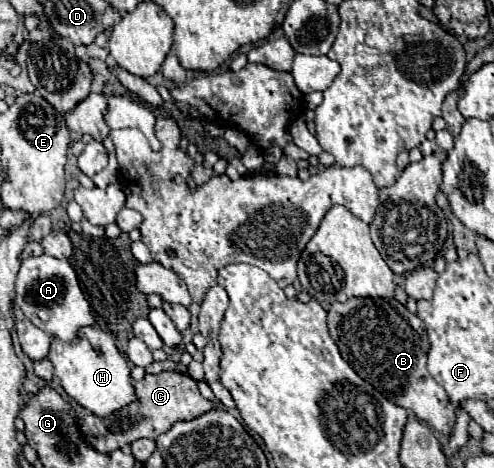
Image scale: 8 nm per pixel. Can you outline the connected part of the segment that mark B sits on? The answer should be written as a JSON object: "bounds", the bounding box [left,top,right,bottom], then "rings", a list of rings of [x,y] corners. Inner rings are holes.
{"bounds":[327,298,455,436],"rings":[[[351,298],[345,304],[335,302],[331,304],[327,312],[327,326],[335,340],[335,344],[341,350],[341,356],[347,360],[347,364],[363,378],[367,380],[377,392],[387,396],[393,404],[399,404],[405,410],[411,410],[421,422],[429,424],[433,430],[449,436],[455,426],[455,406],[451,404],[447,392],[433,380],[433,376],[427,370],[427,352],[429,352],[429,340],[425,324],[419,320],[417,314],[411,314],[403,304],[399,304],[395,298]]]}

